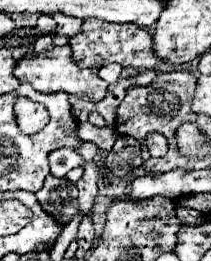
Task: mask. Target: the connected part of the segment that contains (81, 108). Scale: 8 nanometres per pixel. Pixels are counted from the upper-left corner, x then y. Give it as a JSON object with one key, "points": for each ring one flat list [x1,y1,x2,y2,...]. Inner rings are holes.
{"points":[[79,99,79,101,73,101,73,117,77,123,85,123,87,121,87,115,95,111,95,103,93,101,85,101,85,99]]}

